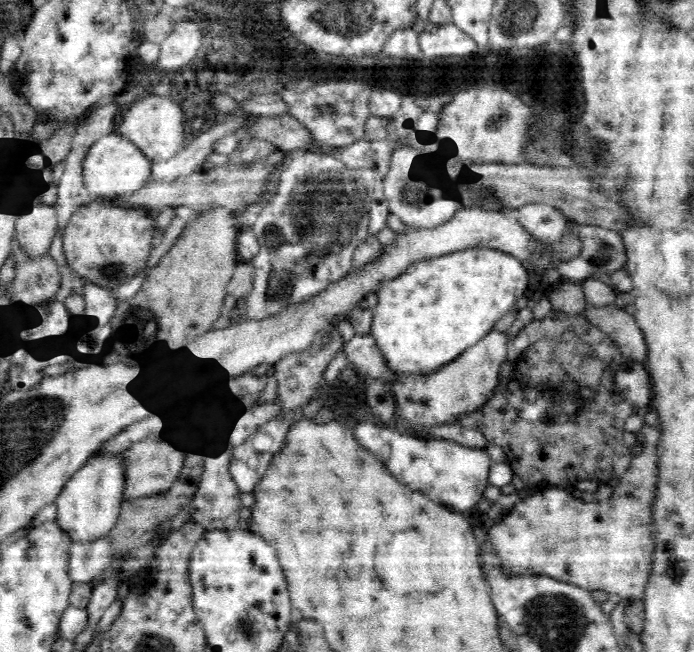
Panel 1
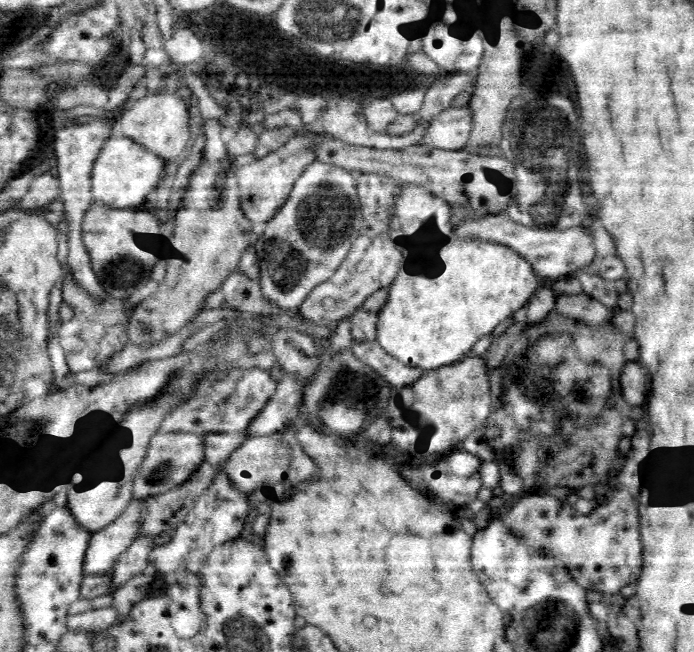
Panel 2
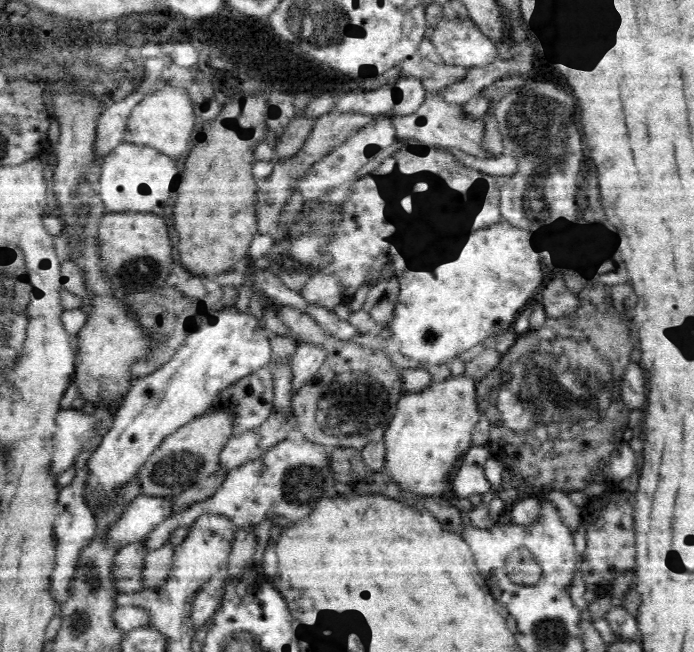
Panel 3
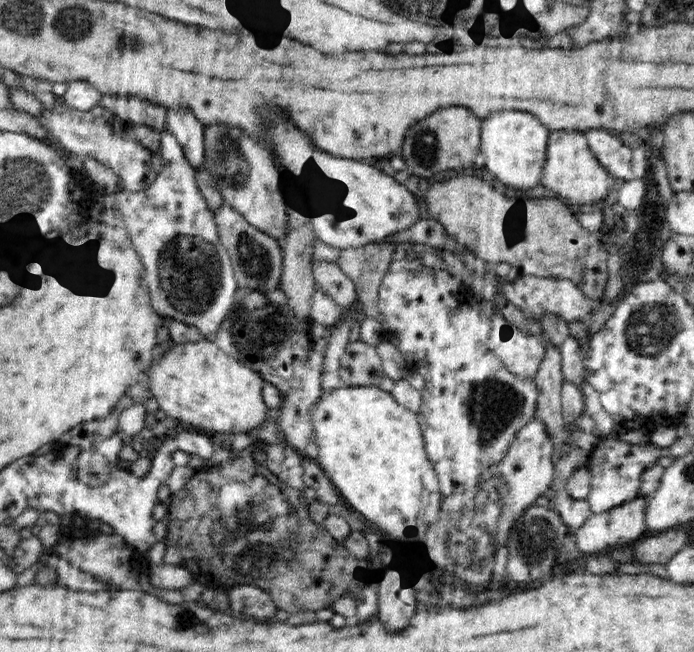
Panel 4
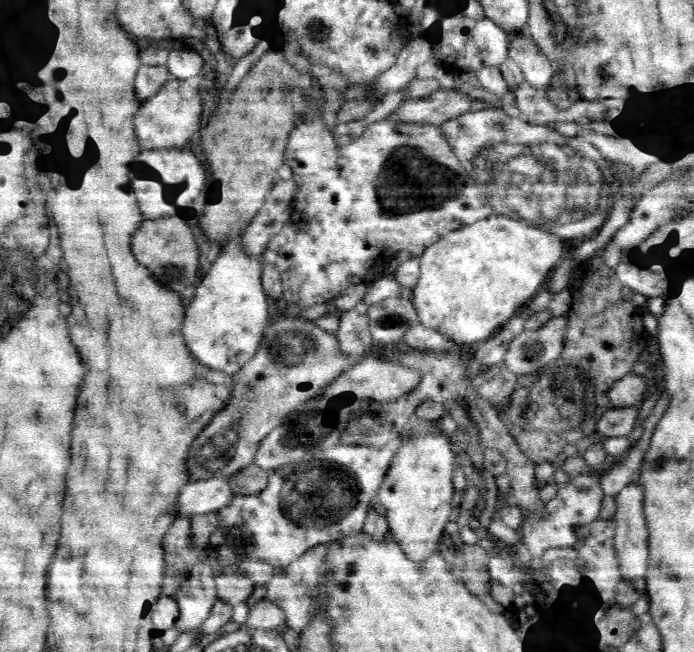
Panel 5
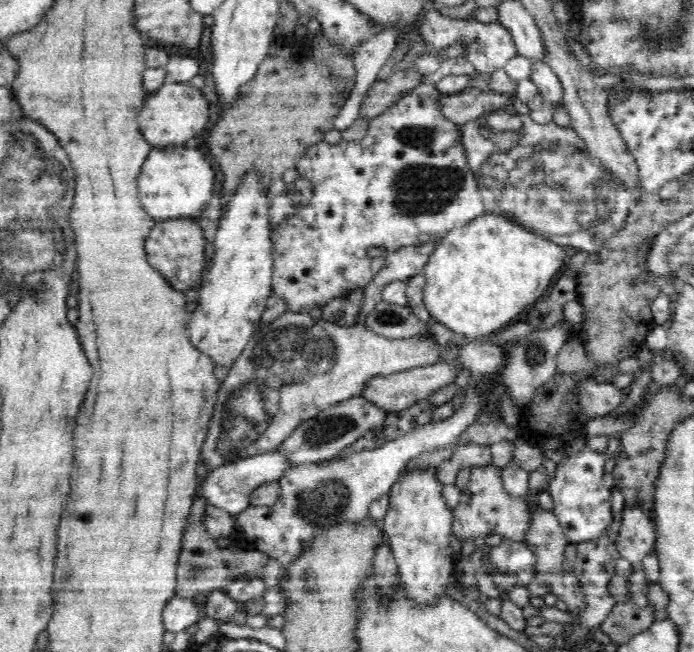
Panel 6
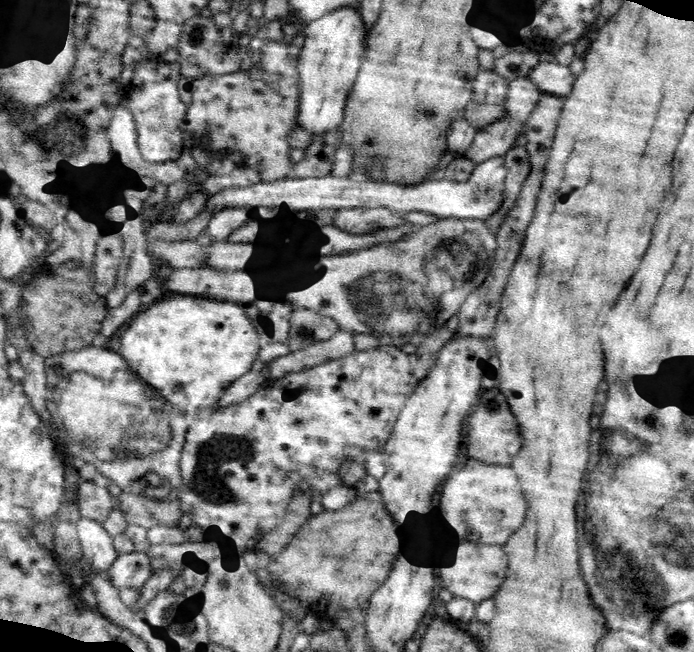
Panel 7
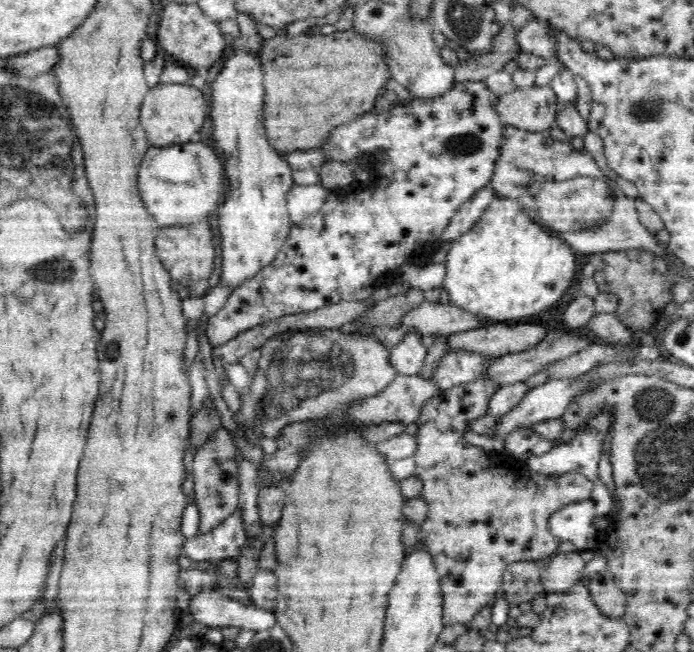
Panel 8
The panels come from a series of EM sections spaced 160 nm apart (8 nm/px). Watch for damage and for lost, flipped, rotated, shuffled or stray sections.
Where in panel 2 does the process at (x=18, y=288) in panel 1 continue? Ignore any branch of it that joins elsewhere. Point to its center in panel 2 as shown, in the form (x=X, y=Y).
(x=98, y=332)

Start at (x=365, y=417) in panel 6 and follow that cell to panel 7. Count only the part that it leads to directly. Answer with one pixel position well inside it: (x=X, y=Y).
(x=356, y=220)

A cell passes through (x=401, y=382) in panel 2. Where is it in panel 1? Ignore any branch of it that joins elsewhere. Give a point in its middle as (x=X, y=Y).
(x=362, y=353)

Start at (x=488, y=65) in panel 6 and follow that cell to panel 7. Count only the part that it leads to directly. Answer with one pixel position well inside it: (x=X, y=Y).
(x=133, y=569)

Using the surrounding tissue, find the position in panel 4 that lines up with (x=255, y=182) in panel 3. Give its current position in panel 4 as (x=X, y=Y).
(x=501, y=251)

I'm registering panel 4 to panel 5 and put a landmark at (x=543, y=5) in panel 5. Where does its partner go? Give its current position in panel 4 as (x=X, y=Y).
(x=643, y=558)

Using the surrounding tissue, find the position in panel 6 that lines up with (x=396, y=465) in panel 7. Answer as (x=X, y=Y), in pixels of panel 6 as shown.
(x=270, y=200)

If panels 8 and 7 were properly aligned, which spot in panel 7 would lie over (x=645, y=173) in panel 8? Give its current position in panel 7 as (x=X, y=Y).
(x=24, y=415)

